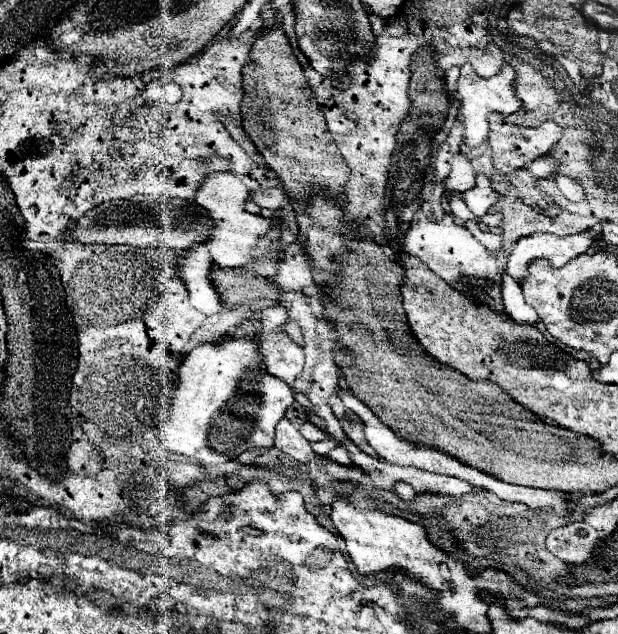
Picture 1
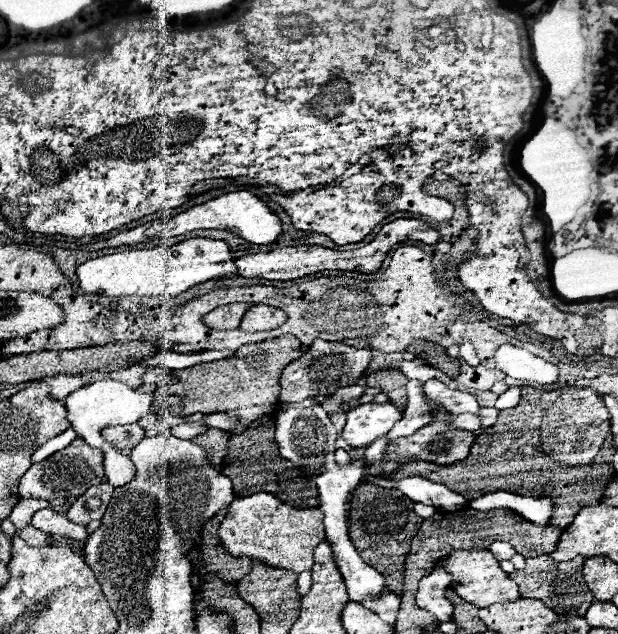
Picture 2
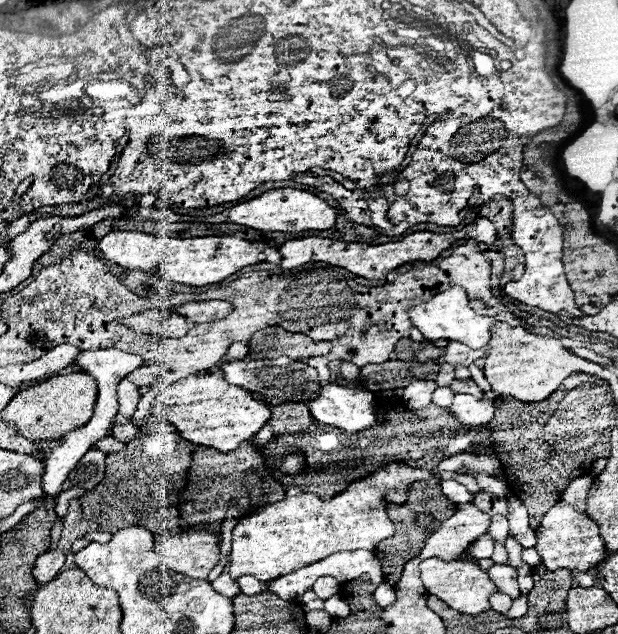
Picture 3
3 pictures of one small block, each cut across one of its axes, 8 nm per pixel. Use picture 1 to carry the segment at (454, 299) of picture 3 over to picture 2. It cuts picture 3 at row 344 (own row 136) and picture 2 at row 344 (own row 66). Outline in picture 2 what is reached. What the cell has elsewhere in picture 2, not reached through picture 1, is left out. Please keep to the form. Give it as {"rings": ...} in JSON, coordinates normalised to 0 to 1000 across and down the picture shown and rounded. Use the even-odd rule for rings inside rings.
{"rings":[[[751,536],[751,539],[744,543],[744,565],[748,565],[751,571],[757,571],[761,577],[767,577],[767,580],[777,574],[777,568],[773,568],[773,558],[770,558],[767,546],[764,546],[757,536]],[[812,543],[799,558],[799,577],[825,596],[893,606],[903,596],[903,580],[848,549]]]}

